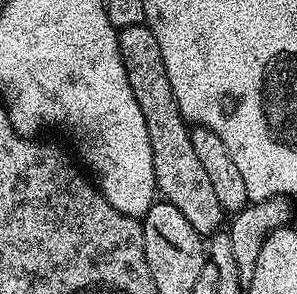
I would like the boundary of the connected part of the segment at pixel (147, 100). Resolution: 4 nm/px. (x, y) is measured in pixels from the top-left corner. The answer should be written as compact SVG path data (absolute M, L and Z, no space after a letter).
M146 25L121 27L118 32L125 77L129 77L129 89L133 89L141 117L145 117L145 129L149 129L156 192L166 202L177 205L178 211L199 235L210 237L224 226L225 212L221 202L217 201L213 184L209 182L209 173L205 173L205 165L201 165L193 149L191 127L183 118L177 97L173 97L173 85L169 85L169 73L165 73L165 61L161 57L161 45L157 45L157 37L153 37Z

